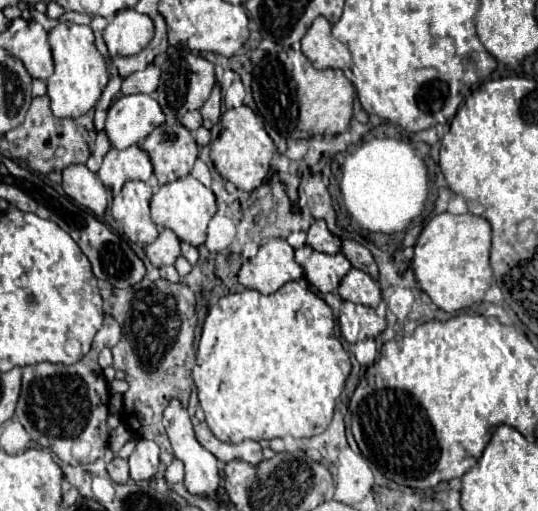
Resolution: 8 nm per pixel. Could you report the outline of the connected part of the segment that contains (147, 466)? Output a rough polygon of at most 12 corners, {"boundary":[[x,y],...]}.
{"boundary":[[139,440],[129,456],[135,482],[153,478],[159,468],[159,446]]}

